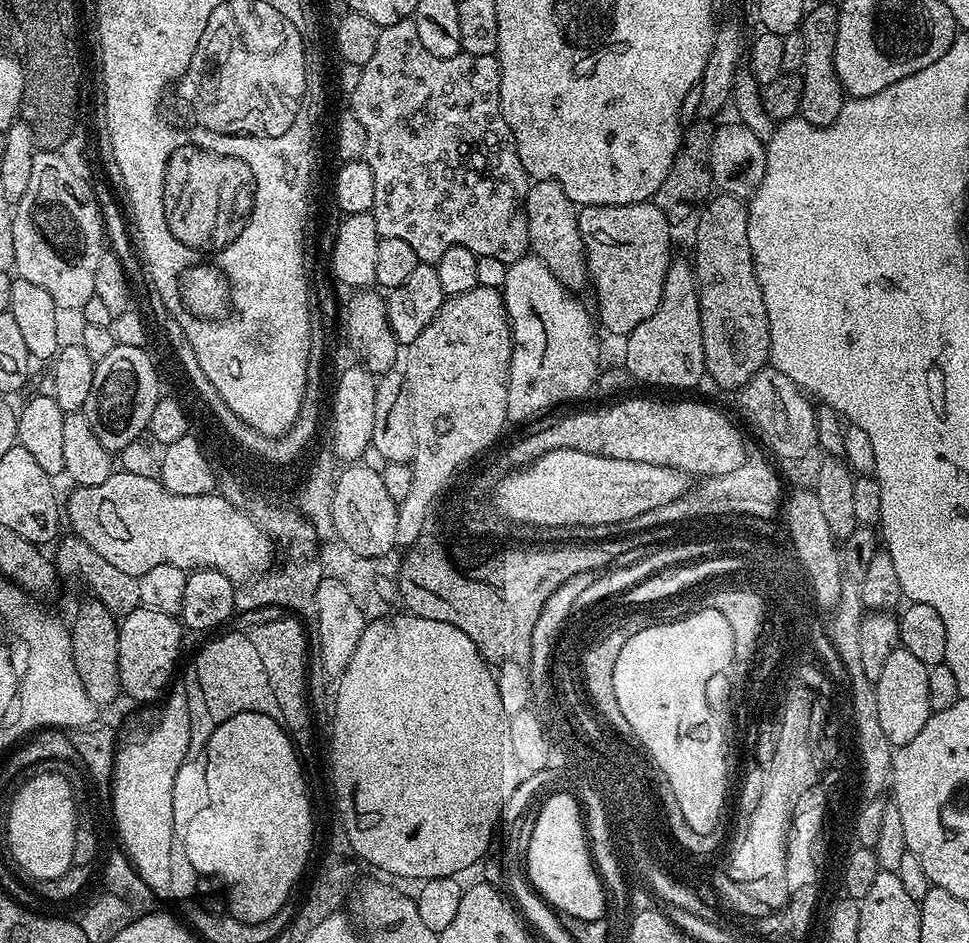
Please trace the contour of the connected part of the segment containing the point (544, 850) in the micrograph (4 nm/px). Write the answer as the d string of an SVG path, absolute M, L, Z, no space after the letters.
M562 792L531 823L531 835L526 841L526 876L536 892L557 913L565 912L582 919L605 919L606 888L593 863L580 804Z

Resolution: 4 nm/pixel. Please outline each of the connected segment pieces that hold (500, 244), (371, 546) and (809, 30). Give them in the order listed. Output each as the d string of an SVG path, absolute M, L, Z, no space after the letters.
M415 19L399 20L390 26L380 29L378 47L374 50L370 62L360 69L358 86L350 93L350 111L362 122L366 130L366 150L364 161L370 166L370 174L374 174L374 202L372 217L378 226L378 234L386 238L402 238L418 254L421 262L435 262L442 258L442 253L450 250L450 246L466 246L476 256L498 258L503 264L518 262L529 255L528 219L526 218L526 198L530 177L522 166L522 158L518 158L518 150L514 138L510 134L510 126L506 126L506 118L500 113L500 61L495 55L469 56L461 54L454 58L434 58L422 41L418 39L418 26Z
M352 462L341 471L344 478L335 494L331 531L337 541L344 543L354 553L384 558L398 544L398 502L390 498L386 491L386 482L382 482L380 473L370 470L370 466L362 462Z
M813 3L811 7L809 7L807 14L805 14L804 20L798 29L806 40L805 64L802 69L802 75L804 77L802 86L802 102L800 103L798 115L800 119L810 122L814 128L825 128L826 126L830 126L838 118L838 114L842 110L842 106L844 105L846 99L844 87L838 78L836 67L834 66L834 46L838 42L839 13L840 9L835 3Z

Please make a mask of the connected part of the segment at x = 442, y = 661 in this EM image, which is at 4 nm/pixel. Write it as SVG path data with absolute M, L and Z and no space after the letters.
M411 614L396 615L373 619L365 627L350 662L338 678L336 713L332 716L332 784L336 787L336 804L340 807L340 816L344 819L341 820L342 826L350 838L352 851L361 861L365 860L392 876L415 882L443 876L459 877L460 872L474 867L487 854L492 835L496 832L496 823L505 815L501 805L516 784L514 775L520 763L518 758L514 758L514 745L510 743L509 715L502 710L504 700L498 698L497 673L462 630L455 629L446 621L432 621Z

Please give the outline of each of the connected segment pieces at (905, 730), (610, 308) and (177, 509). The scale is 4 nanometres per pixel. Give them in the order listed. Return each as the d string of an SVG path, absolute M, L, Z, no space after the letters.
M896 648L890 658L886 658L886 666L882 666L882 674L875 681L876 706L879 725L892 746L910 742L914 734L918 734L922 726L926 726L929 716L932 715L927 681L928 667L918 662L918 658L914 658L914 654L910 654L906 649Z
M655 202L579 209L578 230L588 259L588 279L596 291L594 312L603 331L625 338L658 310L667 270L674 261L672 228Z
M123 470L113 471L110 478L106 478L106 481L102 482L99 486L78 486L72 491L74 492L68 498L68 504L66 500L64 506L67 523L69 520L72 526L71 531L83 542L85 542L89 548L93 549L99 558L102 558L104 561L108 562L108 564L112 564L112 566L115 566L115 568L122 572L125 572L125 574L130 574L139 578L142 574L146 574L151 567L158 565L178 566L179 569L187 572L196 571L199 568L208 568L218 570L219 573L226 575L235 584L241 584L247 580L251 580L255 574L262 574L268 571L269 568L273 567L273 539L265 534L257 523L249 517L249 515L245 514L245 512L241 511L241 509L231 504L230 501L221 495L221 493L211 492L206 495L174 495L172 492L166 491L164 489L164 485L153 475L130 474L129 472L125 472Z

